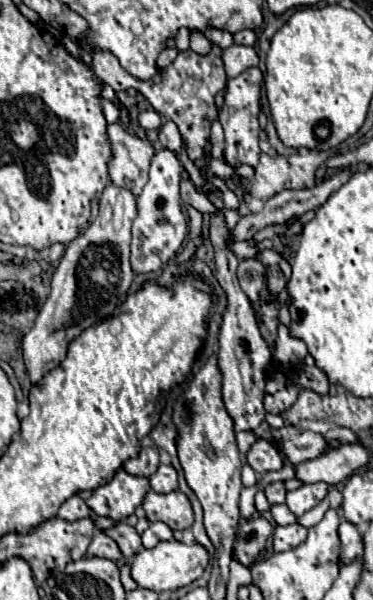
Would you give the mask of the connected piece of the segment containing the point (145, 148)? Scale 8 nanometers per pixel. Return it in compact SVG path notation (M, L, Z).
M117 123L107 125L107 137L111 141L111 181L127 187L135 197L139 197L139 191L147 183L147 167L151 163L151 151L155 151L155 147L149 141L129 135Z

